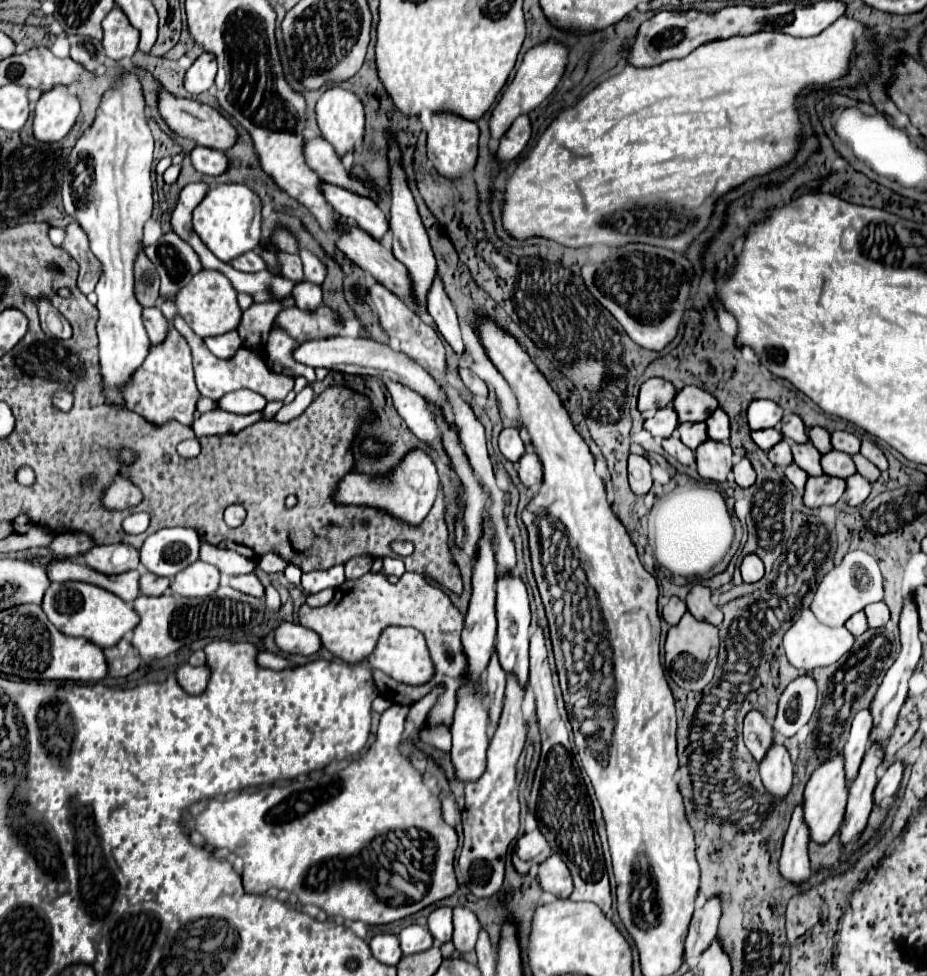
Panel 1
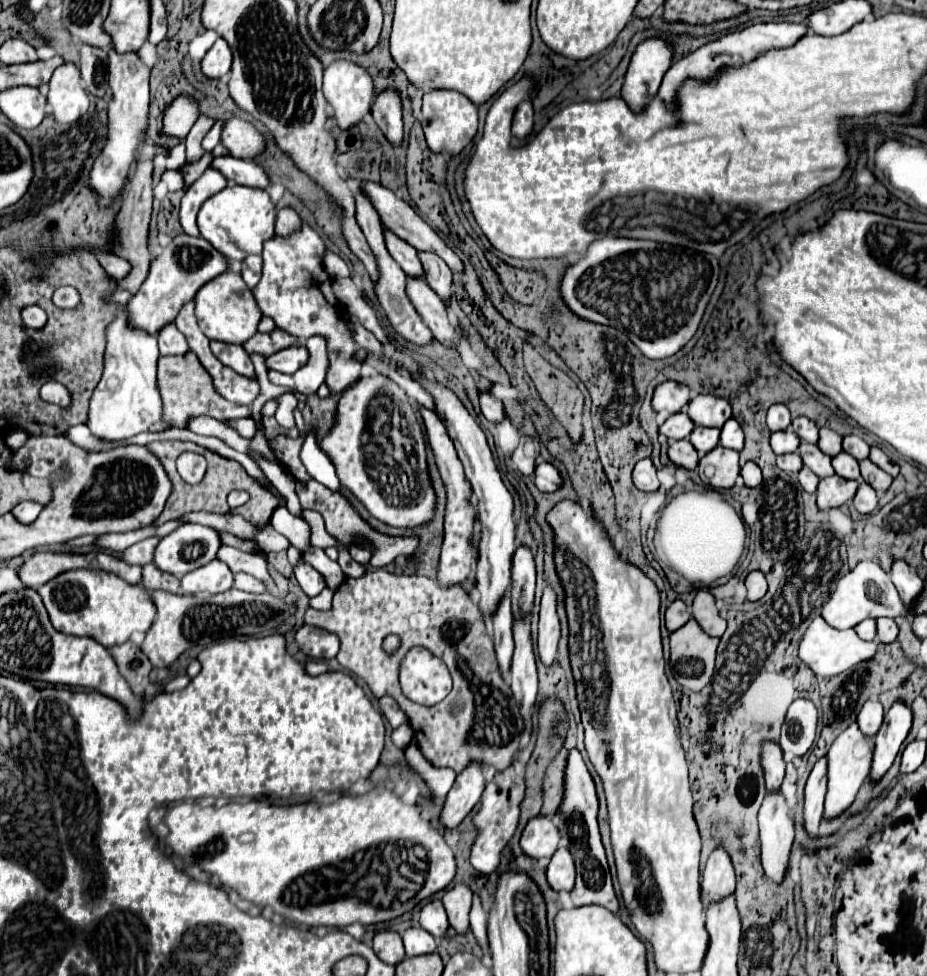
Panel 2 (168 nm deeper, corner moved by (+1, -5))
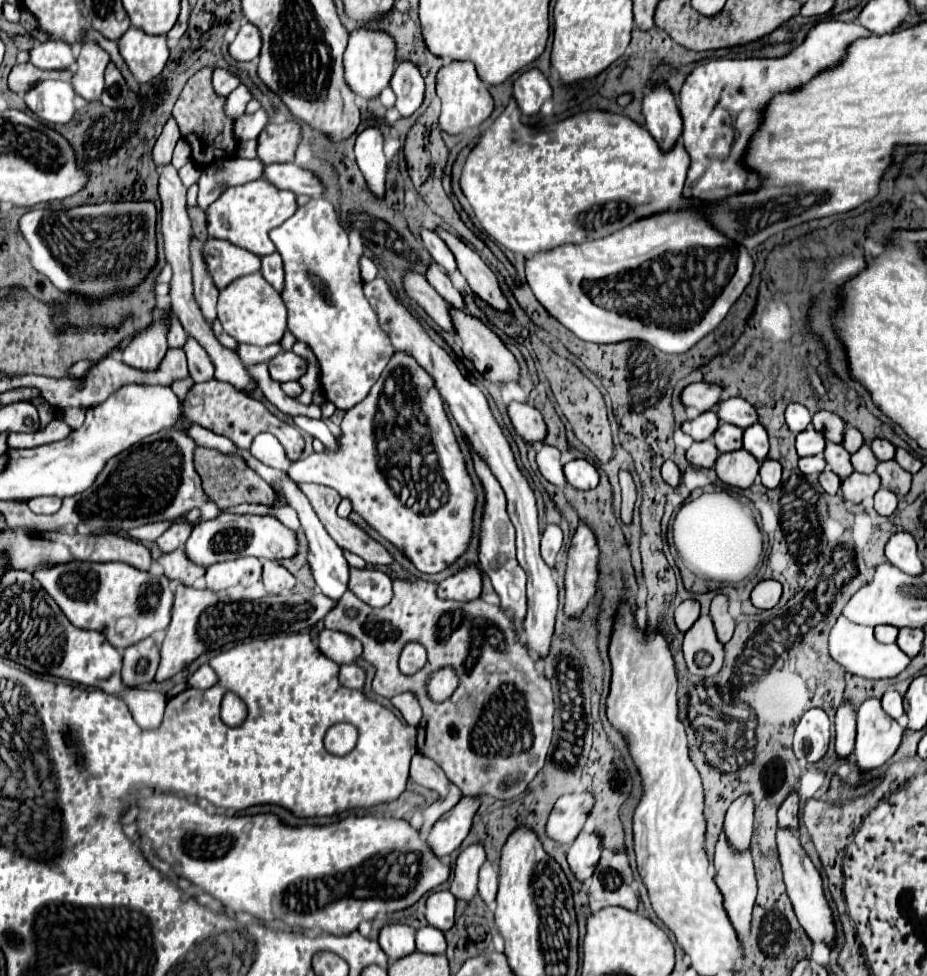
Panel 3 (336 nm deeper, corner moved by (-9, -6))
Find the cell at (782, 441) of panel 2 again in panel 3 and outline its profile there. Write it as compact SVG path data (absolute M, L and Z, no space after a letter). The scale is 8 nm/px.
M809 425L805 431L797 435L797 453L799 457L809 457L809 455L823 455L825 451L825 437Z

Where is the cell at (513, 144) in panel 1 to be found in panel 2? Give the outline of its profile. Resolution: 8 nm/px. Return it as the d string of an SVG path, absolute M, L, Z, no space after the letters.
M523 102L517 108L511 132L515 138L525 138L533 132L533 106L531 106L531 102Z

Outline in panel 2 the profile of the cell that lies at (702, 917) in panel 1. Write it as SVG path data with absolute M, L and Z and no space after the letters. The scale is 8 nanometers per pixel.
M723 848L713 850L707 860L707 868L703 872L701 882L701 902L711 906L713 902L721 902L735 892L735 872L729 860L729 854Z

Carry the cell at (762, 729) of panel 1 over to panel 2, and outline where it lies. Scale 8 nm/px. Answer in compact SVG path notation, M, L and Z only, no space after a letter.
M773 740L761 742L761 768L763 768L767 790L779 788L785 774L785 760L783 760L783 750L777 742Z

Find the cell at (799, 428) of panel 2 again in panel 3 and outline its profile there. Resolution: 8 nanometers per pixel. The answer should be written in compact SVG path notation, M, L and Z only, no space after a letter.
M819 411L813 415L813 427L825 435L827 441L841 443L843 441L843 431L845 431L845 421L831 411Z

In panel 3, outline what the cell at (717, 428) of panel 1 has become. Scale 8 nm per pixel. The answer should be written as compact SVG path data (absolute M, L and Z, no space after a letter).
M755 423L753 427L747 427L745 429L745 435L743 435L743 447L755 455L755 459L763 461L769 453L769 437L767 437L767 431L761 423Z

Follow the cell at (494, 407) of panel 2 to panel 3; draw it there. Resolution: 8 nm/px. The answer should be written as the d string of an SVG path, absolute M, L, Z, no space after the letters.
M513 401L509 405L509 417L513 421L515 431L527 441L527 443L543 443L547 437L547 425L543 421L543 415L527 405L527 403L517 403Z

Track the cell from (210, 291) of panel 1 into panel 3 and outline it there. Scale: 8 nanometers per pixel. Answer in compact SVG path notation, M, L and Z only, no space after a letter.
M261 273L257 275L245 275L241 279L235 279L229 287L225 287L219 293L217 303L217 317L223 325L223 329L237 341L237 343L249 343L249 345L271 345L281 343L285 331L287 331L287 307L281 299L281 293L277 293Z

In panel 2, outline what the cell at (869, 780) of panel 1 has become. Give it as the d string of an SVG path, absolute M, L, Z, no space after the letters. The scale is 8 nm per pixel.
M895 702L895 706L885 714L885 722L875 736L875 752L871 760L869 778L871 782L879 782L883 774L891 768L903 740L911 730L911 710L903 702Z

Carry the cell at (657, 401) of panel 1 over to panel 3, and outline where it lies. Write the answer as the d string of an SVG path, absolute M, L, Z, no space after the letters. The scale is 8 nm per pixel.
M703 381L703 383L693 383L693 385L685 387L681 399L683 399L685 407L695 407L703 413L703 411L711 411L719 405L721 393L723 393L721 385Z

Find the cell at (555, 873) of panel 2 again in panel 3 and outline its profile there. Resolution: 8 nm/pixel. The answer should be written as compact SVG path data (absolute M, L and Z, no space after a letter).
M581 833L567 851L567 861L579 881L587 881L601 859L601 835Z

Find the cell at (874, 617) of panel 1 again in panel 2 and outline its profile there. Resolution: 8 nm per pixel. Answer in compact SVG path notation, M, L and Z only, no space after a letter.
M877 618L877 640L879 642L893 642L897 638L897 624L891 618Z

